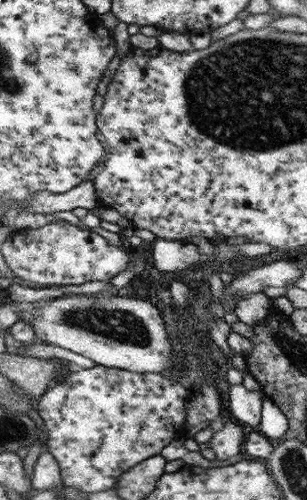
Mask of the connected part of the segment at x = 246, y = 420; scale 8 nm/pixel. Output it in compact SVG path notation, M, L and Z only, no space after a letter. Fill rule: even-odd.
M242 384L230 385L229 407L241 423L259 428L262 420L263 400L259 390L249 391Z

